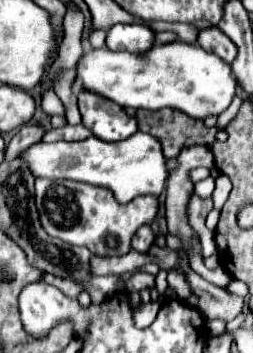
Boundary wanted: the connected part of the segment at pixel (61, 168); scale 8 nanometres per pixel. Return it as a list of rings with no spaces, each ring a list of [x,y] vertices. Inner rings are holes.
[[[136,132],[134,136],[122,142],[104,142],[96,136],[90,136],[80,142],[38,142],[26,148],[18,158],[26,162],[26,166],[36,178],[74,180],[102,186],[112,190],[118,202],[130,202],[132,198],[142,194],[160,196],[168,178],[162,146],[146,132]]]

